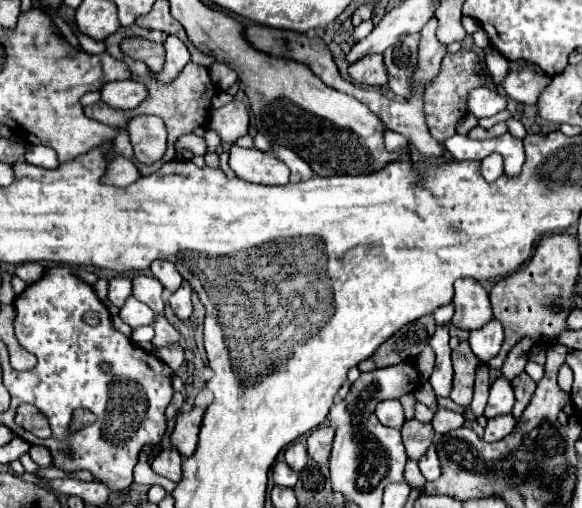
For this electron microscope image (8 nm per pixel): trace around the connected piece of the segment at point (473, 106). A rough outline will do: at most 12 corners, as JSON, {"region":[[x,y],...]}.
{"region":[[478,87],[468,95],[468,113],[476,119],[504,111],[508,99]]}

